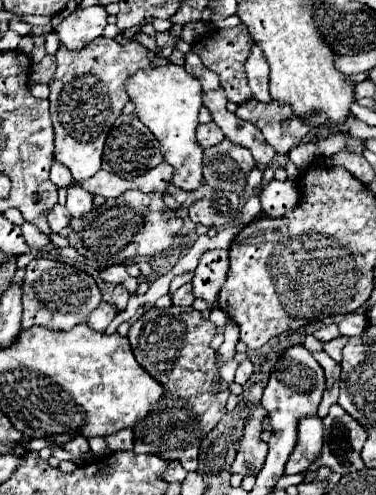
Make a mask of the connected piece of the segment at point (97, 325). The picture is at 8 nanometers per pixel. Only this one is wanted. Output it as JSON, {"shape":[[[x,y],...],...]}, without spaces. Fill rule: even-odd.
{"shape":[[[103,302],[103,304],[99,304],[99,306],[89,314],[87,324],[89,324],[93,330],[103,332],[103,330],[111,324],[113,318],[115,318],[115,308],[113,308],[113,304]]]}

